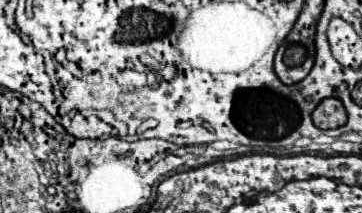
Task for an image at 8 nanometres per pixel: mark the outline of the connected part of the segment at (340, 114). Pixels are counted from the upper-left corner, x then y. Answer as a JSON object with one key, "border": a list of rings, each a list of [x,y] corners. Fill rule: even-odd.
{"border":[[[324,98],[316,106],[316,110],[312,114],[312,120],[322,130],[338,128],[338,126],[346,124],[346,110],[344,110],[344,106],[340,104],[338,98]]]}

